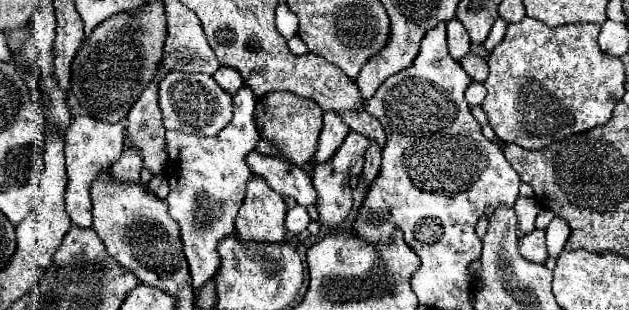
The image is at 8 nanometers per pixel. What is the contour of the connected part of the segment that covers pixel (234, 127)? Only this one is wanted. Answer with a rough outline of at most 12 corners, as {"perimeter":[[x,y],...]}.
{"perimeter":[[255,96],[213,138],[169,132],[169,216],[193,288],[219,268],[257,146]]}

